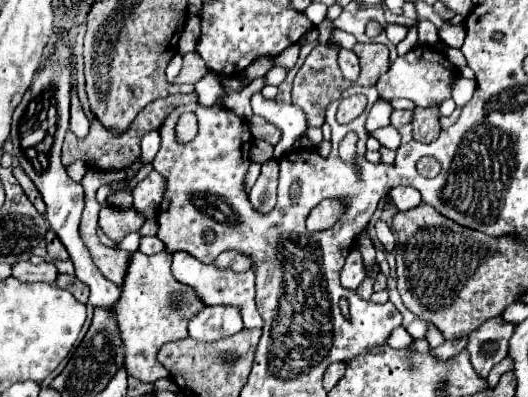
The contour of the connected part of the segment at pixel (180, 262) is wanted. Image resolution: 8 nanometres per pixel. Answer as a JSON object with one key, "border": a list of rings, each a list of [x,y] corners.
{"border":[[[176,252],[174,262],[172,262],[172,274],[180,284],[190,286],[204,306],[216,306],[216,304],[238,306],[242,310],[244,328],[262,328],[262,316],[258,314],[256,304],[254,304],[254,278],[256,276],[252,268],[236,274],[230,268],[218,268],[214,264],[200,264],[198,260],[192,260],[192,256],[184,252]]]}

